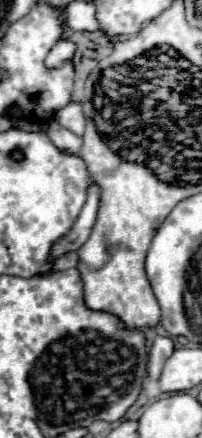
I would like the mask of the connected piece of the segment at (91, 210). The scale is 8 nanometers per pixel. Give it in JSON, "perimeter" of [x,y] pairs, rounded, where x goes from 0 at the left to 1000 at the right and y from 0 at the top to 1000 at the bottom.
{"perimeter":[[[450,418],[431,432],[431,463],[421,463],[411,482],[391,486],[391,500],[371,505],[351,537],[332,537],[332,546],[312,546],[312,555],[272,555],[272,582],[381,573],[431,550],[431,541],[470,514],[470,500],[480,500],[490,459],[500,459],[500,427],[480,418]]]}

